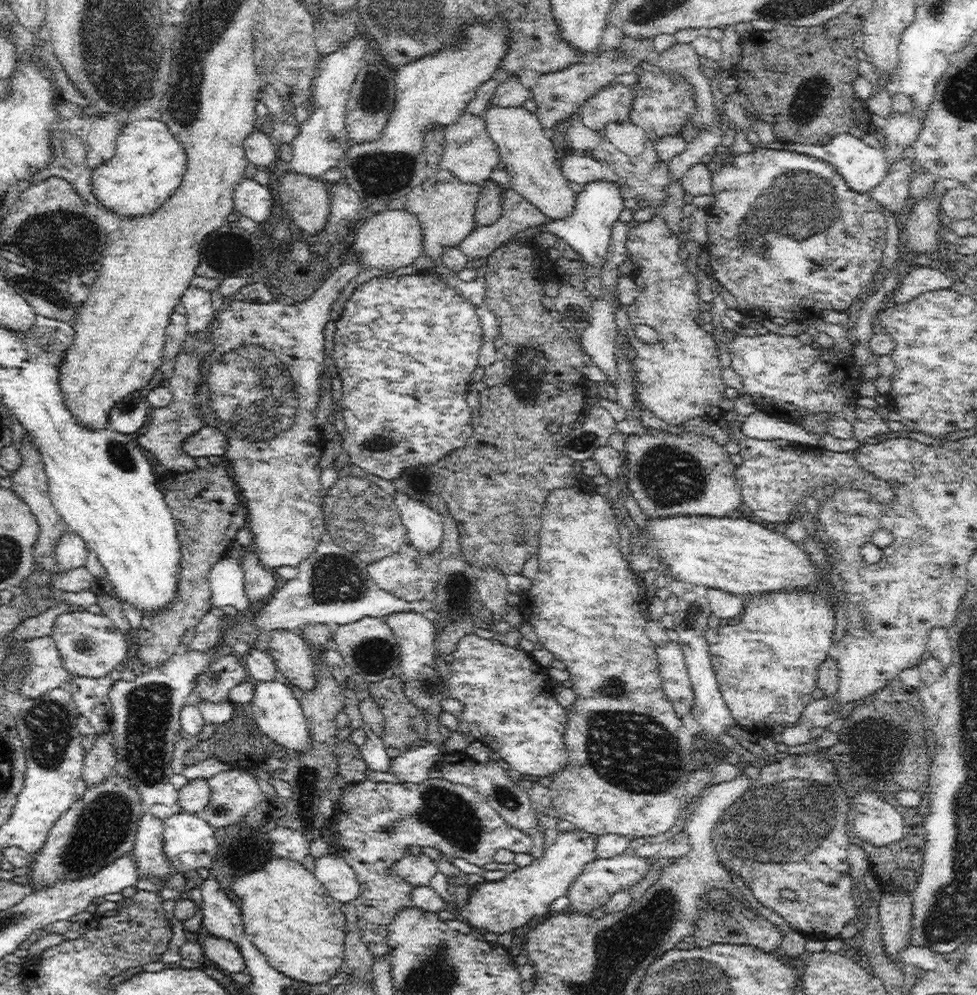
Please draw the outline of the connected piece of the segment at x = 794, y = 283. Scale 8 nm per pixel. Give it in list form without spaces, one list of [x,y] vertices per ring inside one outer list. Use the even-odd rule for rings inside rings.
[[[756,147],[748,153],[734,153],[727,165],[719,165],[712,171],[712,186],[714,203],[706,207],[708,215],[708,242],[704,247],[710,256],[710,266],[718,286],[728,290],[737,300],[737,310],[748,312],[760,318],[785,318],[789,321],[801,322],[820,318],[823,310],[843,312],[850,308],[852,302],[873,281],[873,274],[882,267],[884,249],[887,245],[887,222],[882,205],[868,195],[852,191],[844,177],[828,162],[807,154],[792,152],[784,149]]]

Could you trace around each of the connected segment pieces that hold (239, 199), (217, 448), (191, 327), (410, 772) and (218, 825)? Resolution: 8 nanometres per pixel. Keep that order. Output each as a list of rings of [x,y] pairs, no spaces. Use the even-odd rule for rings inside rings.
[[[244,178],[234,190],[234,207],[254,222],[264,222],[272,212],[272,193],[255,179]]]
[[[204,425],[198,432],[195,432],[184,441],[182,446],[185,454],[192,455],[193,458],[209,457],[209,456],[224,456],[226,442],[228,435],[224,431],[212,426]]]
[[[188,287],[180,298],[181,304],[186,309],[187,334],[196,334],[206,330],[210,322],[215,318],[215,310],[212,307],[210,291]]]
[[[427,742],[426,746],[402,751],[389,762],[387,772],[394,774],[401,782],[418,784],[430,776],[430,768],[438,767],[442,756],[446,756],[444,744],[437,746]]]
[[[228,769],[211,776],[207,781],[210,798],[201,815],[219,832],[225,826],[238,822],[262,800],[260,786],[248,772]]]

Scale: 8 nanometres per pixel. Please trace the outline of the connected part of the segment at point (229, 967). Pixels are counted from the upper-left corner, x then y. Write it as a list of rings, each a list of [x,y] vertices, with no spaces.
[[[207,934],[203,952],[207,959],[214,961],[218,968],[227,974],[245,973],[247,971],[239,947],[230,940]]]

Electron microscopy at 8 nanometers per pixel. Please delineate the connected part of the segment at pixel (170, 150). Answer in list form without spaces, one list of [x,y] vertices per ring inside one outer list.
[[[146,114],[140,116],[140,118],[134,116],[132,122],[128,122],[122,128],[115,142],[113,157],[108,161],[104,161],[92,172],[92,191],[94,191],[96,198],[110,212],[118,214],[121,218],[144,216],[156,212],[160,205],[164,204],[178,190],[184,172],[186,172],[184,145],[180,145],[180,142],[176,141],[167,125],[161,120],[148,118]]]

